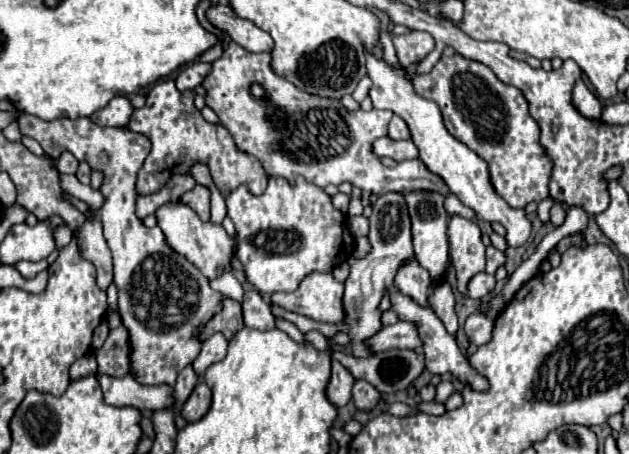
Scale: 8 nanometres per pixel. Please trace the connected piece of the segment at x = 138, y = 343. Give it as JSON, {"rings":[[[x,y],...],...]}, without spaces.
{"rings":[[[20,113],[18,117],[20,133],[36,139],[48,157],[60,157],[64,151],[70,151],[78,161],[88,161],[92,169],[100,169],[104,173],[104,183],[100,187],[104,195],[104,205],[100,209],[100,223],[104,227],[104,239],[112,251],[114,259],[114,285],[118,287],[118,309],[122,317],[122,325],[128,329],[130,335],[130,375],[142,385],[174,385],[176,375],[190,365],[202,347],[198,337],[200,329],[222,311],[224,295],[210,287],[208,277],[196,269],[186,257],[180,257],[168,243],[160,227],[144,227],[144,223],[136,217],[135,203],[136,175],[150,153],[150,141],[128,129],[114,129],[114,127],[100,127],[92,123],[88,117],[82,119],[56,119],[56,121],[42,121],[34,115]]]}

